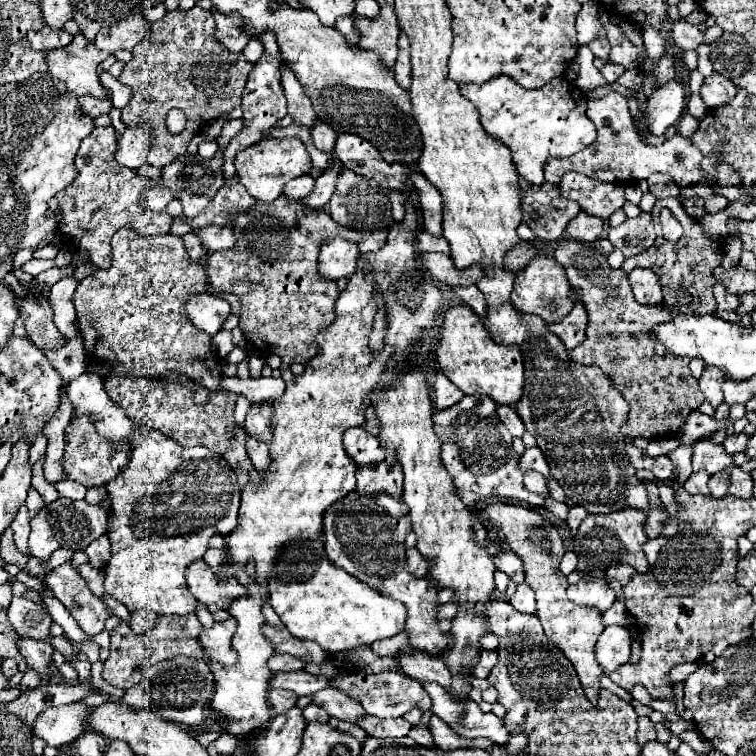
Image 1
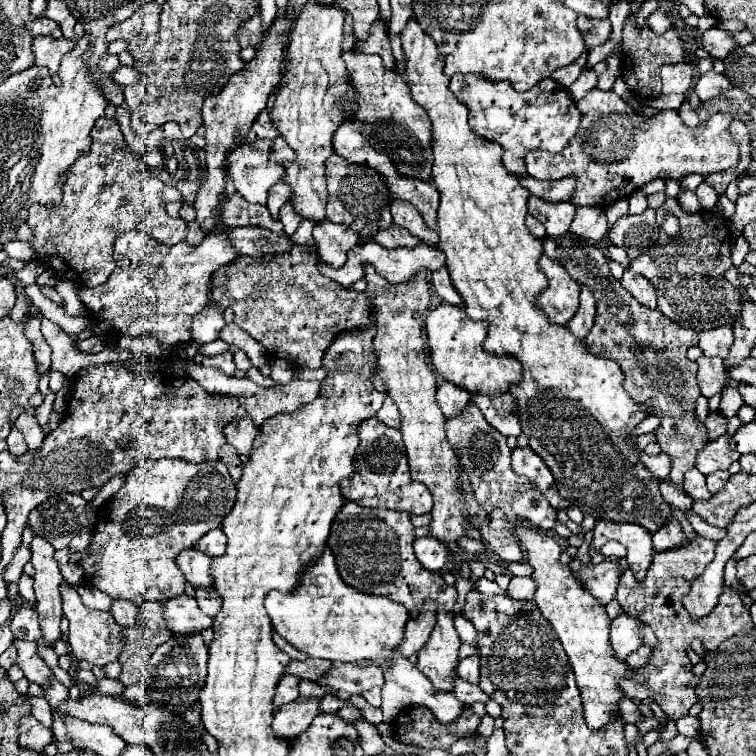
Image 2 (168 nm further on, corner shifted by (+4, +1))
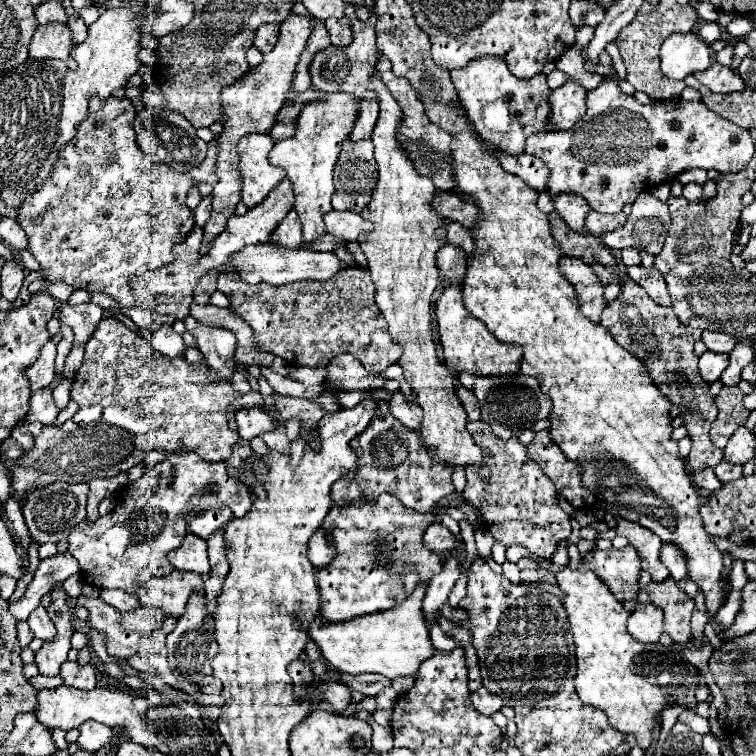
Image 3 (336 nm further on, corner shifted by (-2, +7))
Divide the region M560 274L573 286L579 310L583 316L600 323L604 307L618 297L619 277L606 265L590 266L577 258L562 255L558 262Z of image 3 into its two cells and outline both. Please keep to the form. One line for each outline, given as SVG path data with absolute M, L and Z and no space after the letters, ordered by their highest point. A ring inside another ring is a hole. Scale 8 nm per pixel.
M562 255L558 262L560 274L573 286L579 310L583 316L600 323L604 303L603 283L594 274L592 266L577 258Z
M594 264L592 267L594 274L603 283L604 291L604 303L606 306L610 306L611 302L618 297L620 291L619 277L610 272L610 269L606 268L606 265Z

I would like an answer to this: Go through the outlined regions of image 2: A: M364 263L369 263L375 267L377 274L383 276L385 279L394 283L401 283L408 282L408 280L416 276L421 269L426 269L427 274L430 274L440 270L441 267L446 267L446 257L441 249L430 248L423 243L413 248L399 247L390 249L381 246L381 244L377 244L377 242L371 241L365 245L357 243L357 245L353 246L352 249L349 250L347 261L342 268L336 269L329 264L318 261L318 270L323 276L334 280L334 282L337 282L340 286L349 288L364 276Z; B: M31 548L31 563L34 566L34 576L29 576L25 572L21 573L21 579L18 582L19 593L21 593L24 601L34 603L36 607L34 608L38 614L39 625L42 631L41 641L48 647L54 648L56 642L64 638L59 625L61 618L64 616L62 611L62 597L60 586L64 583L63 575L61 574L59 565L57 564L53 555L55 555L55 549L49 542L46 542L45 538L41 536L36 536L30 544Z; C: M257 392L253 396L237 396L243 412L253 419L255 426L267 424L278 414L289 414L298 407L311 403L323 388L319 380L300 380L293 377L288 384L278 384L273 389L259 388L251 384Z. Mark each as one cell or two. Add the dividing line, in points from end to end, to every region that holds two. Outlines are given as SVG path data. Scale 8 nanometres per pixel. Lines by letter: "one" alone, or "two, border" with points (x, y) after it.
A: one
B: two, border (34, 576), (33, 593), (35, 603)
C: one

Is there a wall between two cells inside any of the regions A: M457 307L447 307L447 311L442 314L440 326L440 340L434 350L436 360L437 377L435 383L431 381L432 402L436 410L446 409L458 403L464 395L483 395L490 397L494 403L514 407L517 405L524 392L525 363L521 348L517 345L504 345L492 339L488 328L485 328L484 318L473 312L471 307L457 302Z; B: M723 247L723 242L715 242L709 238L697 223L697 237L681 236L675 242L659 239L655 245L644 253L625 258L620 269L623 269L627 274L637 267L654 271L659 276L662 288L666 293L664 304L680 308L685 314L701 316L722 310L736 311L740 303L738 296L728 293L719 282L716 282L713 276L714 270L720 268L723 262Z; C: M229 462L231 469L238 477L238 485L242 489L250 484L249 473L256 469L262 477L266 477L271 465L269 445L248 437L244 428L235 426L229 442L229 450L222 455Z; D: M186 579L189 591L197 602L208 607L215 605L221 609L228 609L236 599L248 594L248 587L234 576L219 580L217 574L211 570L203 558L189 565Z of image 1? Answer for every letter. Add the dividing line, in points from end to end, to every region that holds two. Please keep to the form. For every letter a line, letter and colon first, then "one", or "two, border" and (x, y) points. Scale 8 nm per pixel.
A: two, border (437, 369), (450, 382), (464, 394)
B: two, border (716, 282), (712, 289), (715, 312)
C: two, border (248, 437), (245, 441), (245, 449), (254, 468)
D: one

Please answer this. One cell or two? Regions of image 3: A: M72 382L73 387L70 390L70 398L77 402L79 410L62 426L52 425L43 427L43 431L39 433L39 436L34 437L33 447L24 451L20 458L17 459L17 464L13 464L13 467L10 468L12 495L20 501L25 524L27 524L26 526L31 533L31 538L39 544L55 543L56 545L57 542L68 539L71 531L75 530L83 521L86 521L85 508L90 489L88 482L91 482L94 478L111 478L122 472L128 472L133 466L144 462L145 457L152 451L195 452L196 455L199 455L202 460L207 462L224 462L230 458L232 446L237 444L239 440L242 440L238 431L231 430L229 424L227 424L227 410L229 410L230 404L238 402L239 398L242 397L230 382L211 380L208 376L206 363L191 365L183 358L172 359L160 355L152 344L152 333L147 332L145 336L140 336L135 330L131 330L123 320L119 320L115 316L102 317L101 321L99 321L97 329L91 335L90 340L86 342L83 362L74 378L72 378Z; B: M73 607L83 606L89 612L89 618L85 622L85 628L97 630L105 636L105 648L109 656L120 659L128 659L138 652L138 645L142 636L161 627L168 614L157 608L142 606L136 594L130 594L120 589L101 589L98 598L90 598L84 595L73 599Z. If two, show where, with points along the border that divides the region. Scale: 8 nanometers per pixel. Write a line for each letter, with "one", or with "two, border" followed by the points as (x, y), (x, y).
A: two, border (87, 484), (84, 482), (48, 482), (44, 486), (33, 489), (23, 501), (23, 507)
B: two, border (98, 596), (121, 612), (141, 606)

